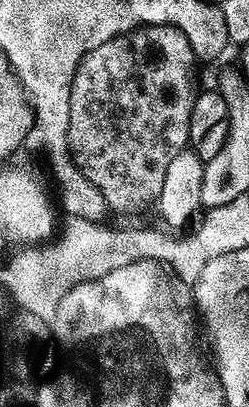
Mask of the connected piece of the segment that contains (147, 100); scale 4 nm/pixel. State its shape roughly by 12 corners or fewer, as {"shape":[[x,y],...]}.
{"shape":[[142,25],[88,51],[70,159],[113,212],[187,148],[194,49]]}

